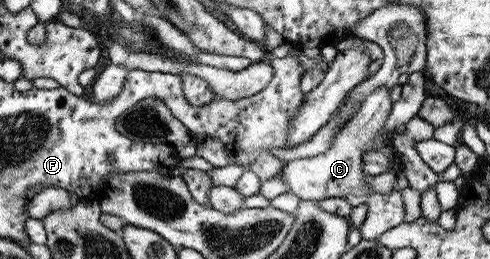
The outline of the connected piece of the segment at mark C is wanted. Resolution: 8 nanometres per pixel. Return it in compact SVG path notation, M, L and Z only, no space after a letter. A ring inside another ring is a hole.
M376 87L370 92L360 103L359 109L349 122L334 136L328 151L312 157L294 159L282 166L278 177L287 184L290 193L300 200L310 201L340 198L344 194L363 195L366 193L370 195L374 193L363 186L363 180L368 175L362 174L362 153L368 151L372 140L380 138L380 128L391 107L388 93L390 93L388 87Z

